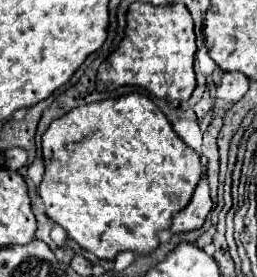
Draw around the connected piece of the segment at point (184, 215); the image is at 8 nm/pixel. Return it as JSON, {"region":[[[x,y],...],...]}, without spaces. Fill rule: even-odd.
{"region":[[[201,176],[201,182],[197,184],[197,190],[189,202],[187,208],[183,208],[175,218],[171,226],[171,234],[191,232],[203,226],[207,214],[211,212],[211,198],[209,198],[209,184],[207,176]]]}

